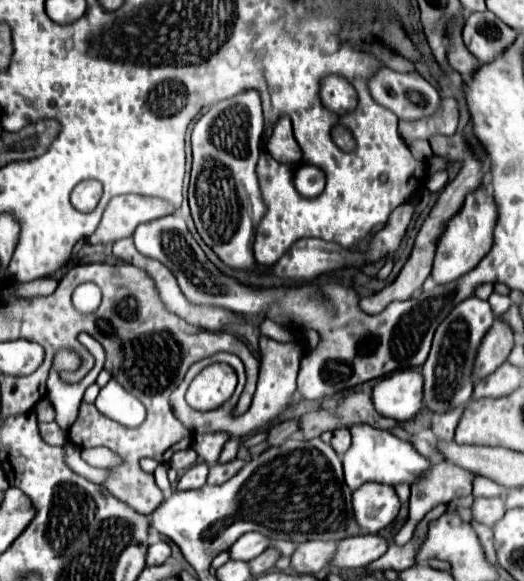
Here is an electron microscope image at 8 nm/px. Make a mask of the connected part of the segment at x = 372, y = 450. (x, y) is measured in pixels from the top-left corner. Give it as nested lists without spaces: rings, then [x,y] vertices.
[[[354,424],[352,432],[352,446],[344,454],[342,464],[344,464],[344,478],[350,490],[360,488],[364,482],[382,482],[388,486],[396,484],[416,484],[420,482],[428,468],[432,466],[426,456],[416,452],[408,442],[392,436],[386,430],[378,430],[366,424]]]

